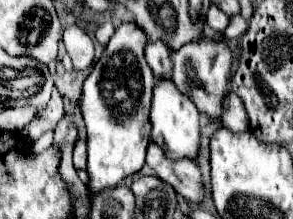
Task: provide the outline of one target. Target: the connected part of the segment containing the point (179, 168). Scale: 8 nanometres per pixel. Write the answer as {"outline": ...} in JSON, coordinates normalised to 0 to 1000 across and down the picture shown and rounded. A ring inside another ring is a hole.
{"outline":[[[509,653],[502,753],[543,799],[563,836],[590,845],[611,890],[645,918],[686,918],[693,900],[693,817],[679,763],[652,726],[577,726],[536,653]]]}

